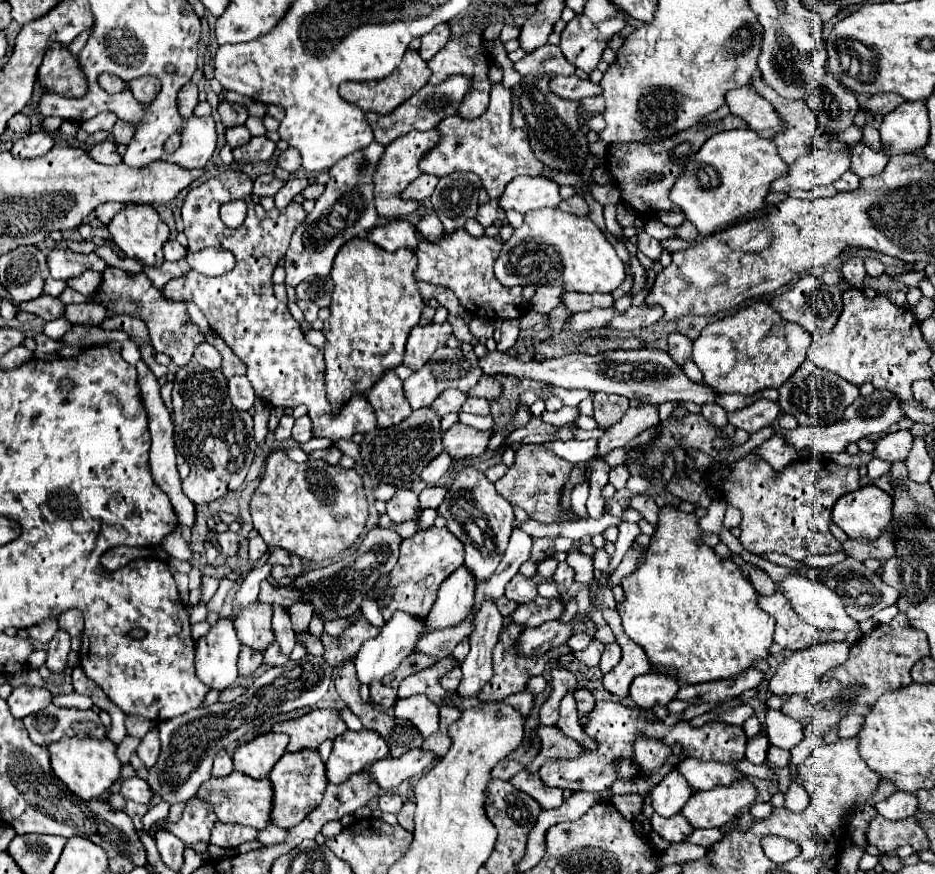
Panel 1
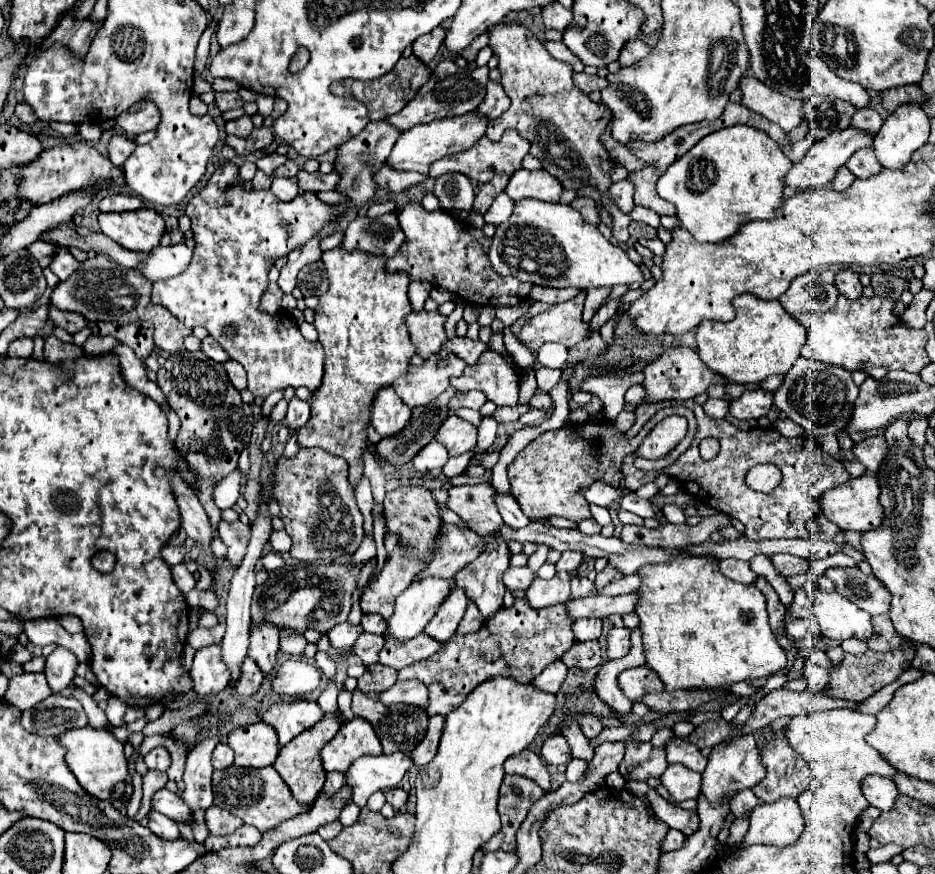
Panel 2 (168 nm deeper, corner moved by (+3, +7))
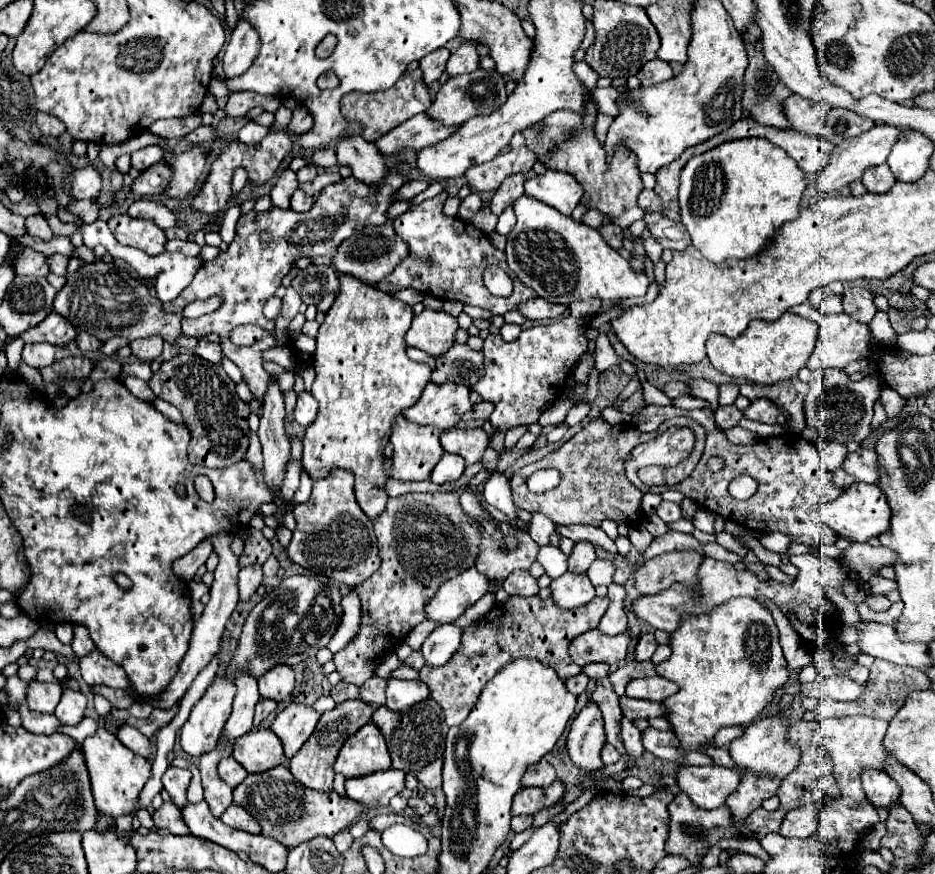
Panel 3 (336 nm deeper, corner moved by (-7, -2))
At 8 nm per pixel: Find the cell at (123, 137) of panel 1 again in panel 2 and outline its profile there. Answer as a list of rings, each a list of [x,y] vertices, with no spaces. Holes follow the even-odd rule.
[[[142,100],[134,104],[130,110],[122,112],[116,118],[116,126],[124,130],[128,136],[136,136],[140,132],[154,130],[158,126],[158,120],[160,120],[158,106],[154,106],[150,100]]]

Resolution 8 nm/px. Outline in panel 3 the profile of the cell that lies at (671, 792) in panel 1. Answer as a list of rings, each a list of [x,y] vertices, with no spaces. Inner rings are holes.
[[[720,765],[704,767],[680,767],[676,779],[682,791],[702,809],[722,807],[740,785],[740,773]]]

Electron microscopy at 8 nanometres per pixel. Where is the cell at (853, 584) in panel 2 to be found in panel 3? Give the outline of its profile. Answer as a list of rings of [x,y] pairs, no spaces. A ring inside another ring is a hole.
[[[872,593],[866,597],[866,603],[868,603],[868,607],[874,609],[874,611],[886,611],[886,609],[890,609],[890,605],[892,605],[884,595],[872,595]]]

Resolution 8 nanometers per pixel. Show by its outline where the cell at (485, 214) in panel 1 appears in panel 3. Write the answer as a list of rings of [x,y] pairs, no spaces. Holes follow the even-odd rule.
[[[528,171],[526,175],[518,173],[518,175],[512,175],[512,177],[506,177],[504,183],[498,187],[492,203],[490,203],[492,213],[500,215],[508,205],[512,205],[512,201],[524,193],[524,179],[530,179],[534,175],[536,175],[534,171]]]

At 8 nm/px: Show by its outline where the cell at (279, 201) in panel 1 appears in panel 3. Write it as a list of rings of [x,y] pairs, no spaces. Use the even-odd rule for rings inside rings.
[[[296,191],[292,195],[292,209],[294,211],[310,211],[312,205],[314,205],[314,197],[310,197],[306,193],[300,193],[300,191]]]

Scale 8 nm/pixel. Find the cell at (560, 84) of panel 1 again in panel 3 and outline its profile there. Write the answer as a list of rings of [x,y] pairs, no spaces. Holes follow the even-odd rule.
[[[596,87],[596,89],[592,89],[592,99],[594,99],[598,111],[602,111],[606,115],[612,115],[612,117],[616,117],[620,113],[620,109],[618,109],[620,91],[618,89],[614,89],[614,87],[606,87],[606,89]]]

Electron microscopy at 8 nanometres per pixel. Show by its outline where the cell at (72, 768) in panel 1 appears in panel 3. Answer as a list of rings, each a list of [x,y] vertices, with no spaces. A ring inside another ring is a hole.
[[[104,727],[96,731],[96,735],[86,737],[82,743],[86,765],[90,769],[90,781],[94,789],[94,801],[96,809],[100,815],[110,815],[110,817],[120,817],[120,815],[130,815],[136,813],[138,805],[138,795],[144,789],[148,777],[152,775],[152,765],[132,753],[128,747],[124,747],[116,735],[108,733]]]

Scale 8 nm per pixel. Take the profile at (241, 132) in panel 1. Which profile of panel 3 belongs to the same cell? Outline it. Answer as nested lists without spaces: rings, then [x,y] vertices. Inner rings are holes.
[[[248,121],[248,123],[240,129],[238,139],[240,139],[244,145],[256,145],[256,143],[260,143],[268,133],[270,133],[268,127],[258,125],[256,121]]]

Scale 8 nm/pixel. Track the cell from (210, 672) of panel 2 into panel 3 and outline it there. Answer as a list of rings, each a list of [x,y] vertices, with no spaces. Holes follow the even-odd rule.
[[[224,677],[212,681],[180,731],[180,745],[184,753],[200,759],[204,753],[216,749],[222,727],[232,713],[234,695],[236,687],[230,681],[224,681]]]

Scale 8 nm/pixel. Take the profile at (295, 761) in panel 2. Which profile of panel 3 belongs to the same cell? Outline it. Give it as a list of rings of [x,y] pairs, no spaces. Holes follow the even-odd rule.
[[[350,699],[344,703],[338,703],[332,711],[322,713],[320,723],[316,725],[312,737],[306,741],[306,745],[302,745],[302,749],[296,753],[296,757],[292,757],[288,763],[292,775],[310,789],[318,789],[318,791],[332,789],[332,779],[334,779],[332,765],[336,761],[336,755],[338,755],[342,743],[350,735],[354,735],[362,725],[366,725],[370,721],[372,713],[374,713],[374,707],[362,699]]]

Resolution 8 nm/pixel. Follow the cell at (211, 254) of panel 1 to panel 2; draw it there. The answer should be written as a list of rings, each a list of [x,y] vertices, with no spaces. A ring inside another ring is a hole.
[[[174,244],[174,246],[158,246],[154,248],[148,258],[138,266],[138,270],[148,280],[160,280],[180,274],[192,260],[192,250],[186,244]]]

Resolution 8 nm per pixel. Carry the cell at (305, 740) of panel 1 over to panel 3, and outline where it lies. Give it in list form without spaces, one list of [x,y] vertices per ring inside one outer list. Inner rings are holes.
[[[290,703],[284,711],[276,715],[270,729],[282,741],[284,753],[288,759],[292,759],[306,743],[306,739],[312,735],[318,719],[320,719],[320,713],[316,713],[312,707],[302,703]]]

